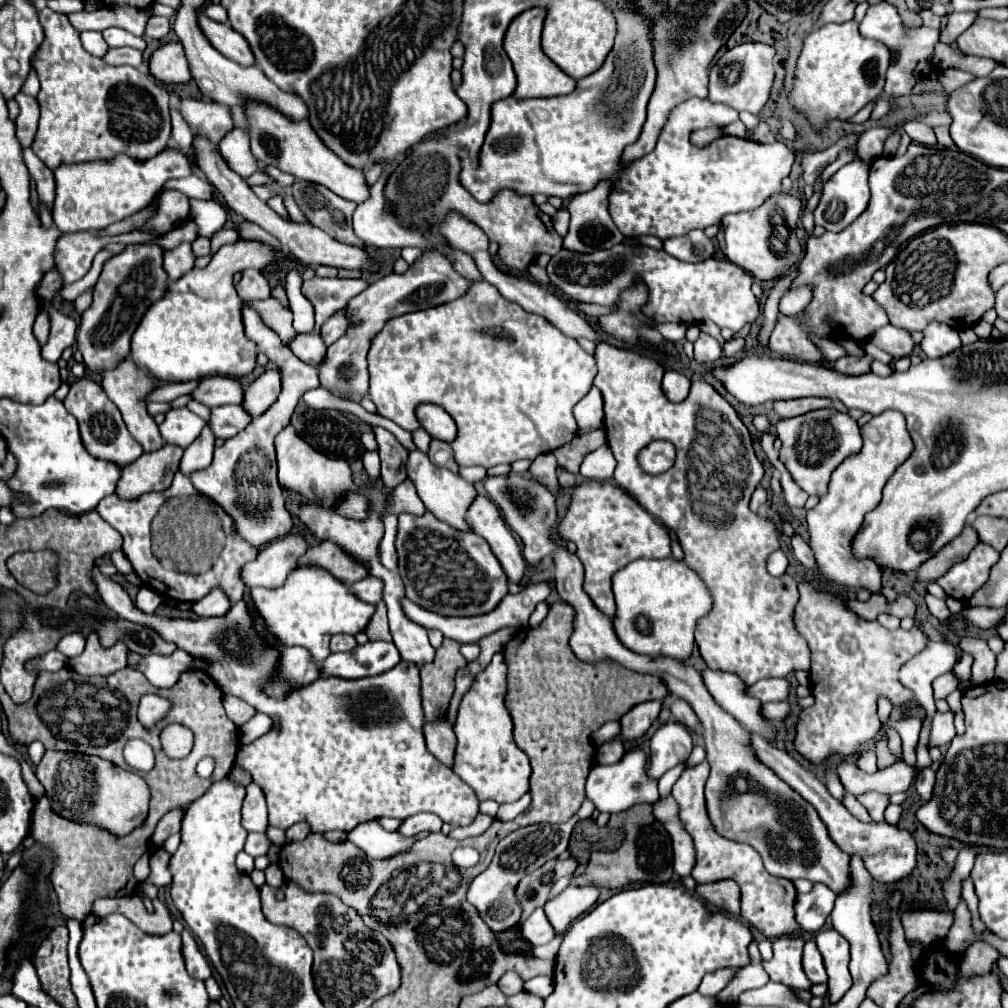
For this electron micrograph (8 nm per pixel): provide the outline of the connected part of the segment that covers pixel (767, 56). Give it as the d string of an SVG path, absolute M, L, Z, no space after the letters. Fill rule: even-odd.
M740 44L732 50L728 50L718 62L716 66L712 66L710 70L710 94L708 100L710 102L720 102L726 104L738 112L748 110L752 114L758 114L764 104L770 98L770 90L774 84L774 66L772 66L772 58L774 58L776 50L768 44ZM734 72L738 72L736 80L734 80Z

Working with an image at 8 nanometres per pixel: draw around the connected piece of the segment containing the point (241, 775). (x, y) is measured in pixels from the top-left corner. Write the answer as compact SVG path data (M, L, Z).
M232 766L232 770L230 770L230 774L227 775L227 778L243 786L248 786L248 784L252 782L250 772L244 770L244 768L240 768L240 766Z

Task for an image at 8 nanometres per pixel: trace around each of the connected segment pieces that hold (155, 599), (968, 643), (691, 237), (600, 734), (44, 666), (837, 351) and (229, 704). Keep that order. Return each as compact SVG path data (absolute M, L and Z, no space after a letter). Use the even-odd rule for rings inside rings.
M148 586L140 588L136 598L136 606L140 606L140 610L144 610L146 614L152 614L160 604L162 604L162 596L156 590L150 590Z
M962 636L958 648L962 652L972 654L974 658L974 684L986 684L994 678L994 668L996 668L996 654L988 648L986 640L972 638L972 636Z
M692 230L682 238L662 240L662 246L670 256L684 262L702 262L714 254L714 242L702 230Z
M614 720L614 722L606 722L600 730L594 732L594 742L600 746L600 744L608 742L610 738L618 736L618 730L620 730L620 722L618 722L618 720Z
M50 650L50 652L46 652L41 658L28 661L25 668L35 675L38 675L41 671L58 672L62 666L66 666L64 654L60 654L58 650Z
M810 334L810 340L818 346L818 350L822 352L822 356L824 356L826 362L834 362L834 360L846 356L846 350L842 346L838 346L832 338L820 338L820 336Z
M224 696L224 698L222 698L222 704L224 704L224 708L226 708L228 718L230 718L238 728L256 714L256 710L254 710L248 702L244 702L244 700L236 698L236 696Z

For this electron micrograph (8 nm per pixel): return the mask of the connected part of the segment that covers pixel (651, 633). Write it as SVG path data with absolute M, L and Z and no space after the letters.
M638 558L612 576L612 588L618 606L614 630L626 648L652 658L672 656L686 660L690 656L696 624L712 606L710 590L706 590L706 584L694 570L688 570L682 560L674 558Z

